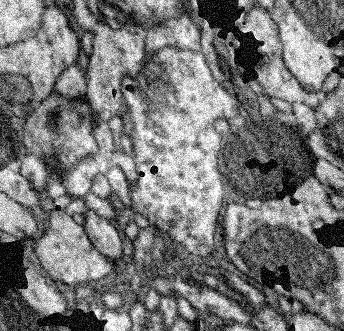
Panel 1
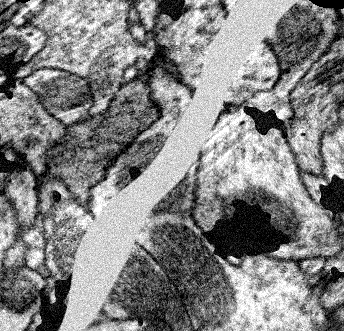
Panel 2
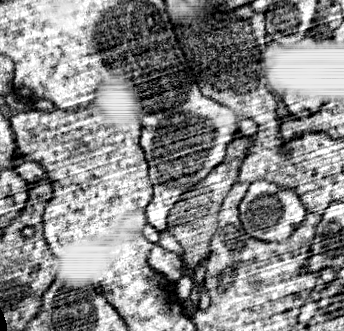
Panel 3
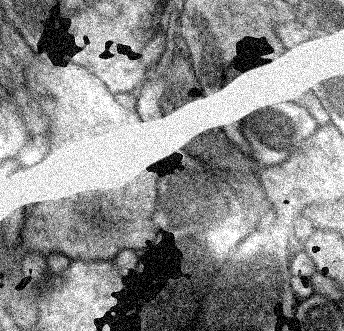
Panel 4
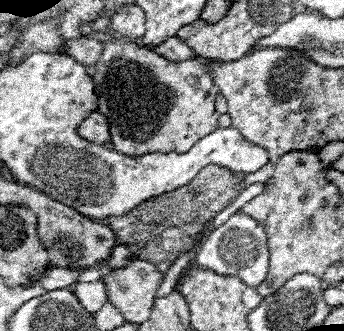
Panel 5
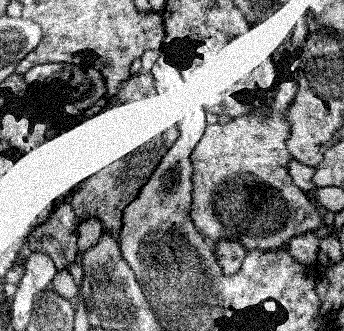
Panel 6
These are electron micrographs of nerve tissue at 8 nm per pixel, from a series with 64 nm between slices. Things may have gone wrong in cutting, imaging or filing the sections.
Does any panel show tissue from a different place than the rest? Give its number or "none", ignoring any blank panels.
1

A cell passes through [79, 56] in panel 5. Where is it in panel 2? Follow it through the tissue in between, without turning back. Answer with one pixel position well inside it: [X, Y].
[312, 266]

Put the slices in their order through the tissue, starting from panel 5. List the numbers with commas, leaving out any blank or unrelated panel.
5, 6, 2, 4, 3

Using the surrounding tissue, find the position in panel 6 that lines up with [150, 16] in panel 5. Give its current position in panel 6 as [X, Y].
[331, 182]

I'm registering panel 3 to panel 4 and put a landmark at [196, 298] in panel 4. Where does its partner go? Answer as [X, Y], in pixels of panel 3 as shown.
[176, 51]

